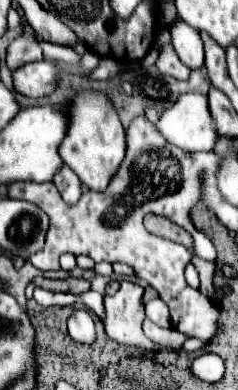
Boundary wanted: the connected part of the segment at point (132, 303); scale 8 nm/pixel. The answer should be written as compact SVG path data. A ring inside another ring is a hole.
M122 281L116 295L104 297L104 331L120 345L134 345L146 351L156 351L158 346L142 331L142 321L146 319L144 305L140 303L142 293L144 289L140 285Z

